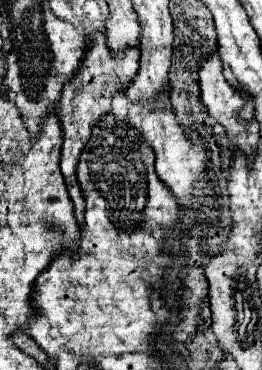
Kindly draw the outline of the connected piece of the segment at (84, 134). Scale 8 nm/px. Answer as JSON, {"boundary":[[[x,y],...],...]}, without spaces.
{"boundary":[[[97,36],[95,44],[89,48],[87,56],[85,56],[85,64],[81,68],[81,72],[77,72],[77,76],[65,84],[65,92],[61,94],[61,104],[59,104],[59,112],[57,118],[61,122],[61,130],[63,130],[63,148],[61,148],[61,172],[65,176],[67,182],[67,190],[71,196],[71,202],[75,206],[75,218],[77,224],[81,226],[83,214],[85,214],[85,200],[81,196],[81,186],[77,184],[77,164],[79,164],[79,156],[85,148],[85,144],[89,142],[91,130],[97,124],[97,120],[101,120],[101,116],[105,116],[111,110],[111,100],[117,92],[125,92],[129,82],[133,80],[133,74],[137,74],[139,68],[139,48],[129,48],[129,52],[121,52],[121,54],[113,54],[105,44],[105,36]]]}

